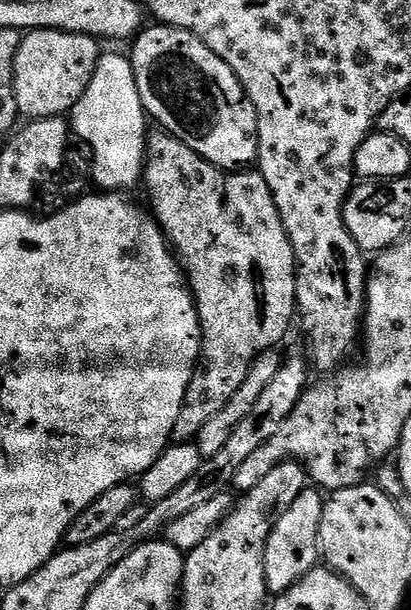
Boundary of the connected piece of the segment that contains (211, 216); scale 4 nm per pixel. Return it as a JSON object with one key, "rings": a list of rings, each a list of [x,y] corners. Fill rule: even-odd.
{"rings":[[[151,131],[147,134],[147,151],[143,162],[141,181],[144,186],[147,184],[147,197],[151,200],[152,206],[150,205],[150,208],[153,210],[153,216],[158,221],[159,226],[163,228],[163,234],[167,236],[167,244],[173,250],[178,260],[179,268],[183,270],[186,280],[189,282],[191,295],[195,298],[197,315],[201,323],[203,349],[199,352],[199,363],[195,367],[195,374],[191,376],[189,387],[185,391],[185,403],[177,414],[177,423],[173,423],[173,431],[171,432],[172,442],[191,443],[198,438],[201,427],[205,427],[205,423],[209,423],[209,419],[213,419],[213,415],[221,412],[225,408],[225,403],[229,403],[229,399],[233,399],[233,395],[237,395],[237,391],[241,391],[241,383],[245,383],[245,375],[249,375],[257,355],[282,346],[283,336],[291,329],[291,320],[296,320],[297,317],[297,306],[295,304],[295,252],[289,243],[289,235],[281,223],[281,215],[275,206],[273,191],[269,191],[269,183],[265,183],[265,179],[258,171],[222,169],[205,159],[201,159],[201,155],[197,155],[197,151],[185,147],[185,143],[181,143],[181,139],[177,139],[171,133]]]}

